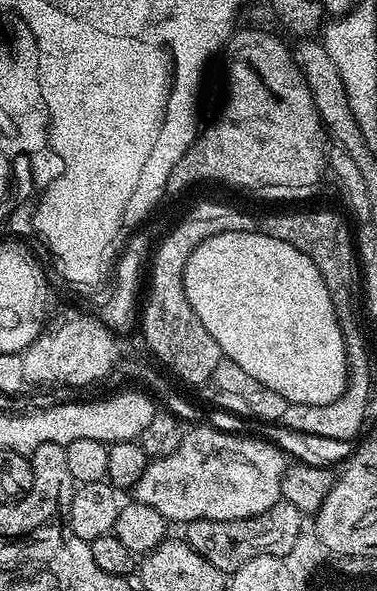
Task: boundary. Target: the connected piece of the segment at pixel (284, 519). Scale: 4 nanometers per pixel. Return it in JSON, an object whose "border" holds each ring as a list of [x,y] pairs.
{"border":[[[280,501],[272,505],[262,515],[248,517],[247,519],[233,519],[232,521],[212,521],[211,519],[197,519],[185,524],[184,538],[204,561],[216,565],[223,573],[233,573],[240,569],[252,557],[265,555],[286,556],[292,550],[292,545],[304,530],[304,512],[296,509],[296,505]]]}

